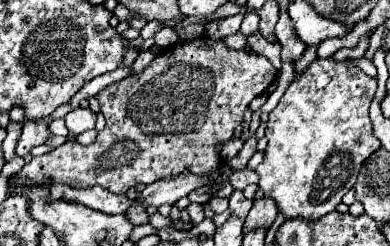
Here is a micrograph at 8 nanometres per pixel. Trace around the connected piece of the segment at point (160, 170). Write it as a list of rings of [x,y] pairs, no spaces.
[[[198,36],[194,40],[176,42],[158,54],[142,72],[134,72],[124,80],[106,86],[96,94],[100,110],[106,118],[104,130],[90,146],[80,146],[76,142],[66,142],[54,152],[32,158],[16,176],[18,184],[50,184],[62,182],[74,188],[86,188],[100,184],[102,188],[126,194],[136,184],[152,184],[164,176],[178,176],[184,170],[194,174],[210,174],[220,166],[220,156],[216,154],[216,144],[230,140],[234,128],[242,124],[248,104],[260,96],[278,72],[266,56],[258,56],[250,50],[232,50],[224,40],[212,40],[208,36]]]

